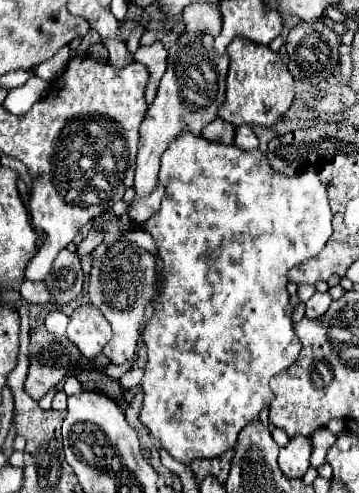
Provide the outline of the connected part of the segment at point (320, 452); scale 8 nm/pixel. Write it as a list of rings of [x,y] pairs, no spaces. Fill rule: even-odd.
[[[322,427],[322,429],[316,429],[316,433],[312,433],[310,439],[312,439],[312,457],[310,457],[310,463],[312,463],[312,467],[318,469],[326,461],[326,453],[334,445],[336,435],[332,431],[328,431],[326,427]]]

